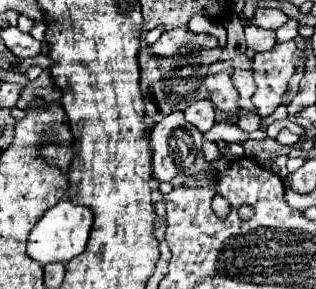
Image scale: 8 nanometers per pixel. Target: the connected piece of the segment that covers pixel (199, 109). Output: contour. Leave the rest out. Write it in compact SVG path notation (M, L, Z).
M208 98L190 102L190 106L184 110L184 116L190 124L200 128L200 132L208 132L214 126L216 120L216 110Z

